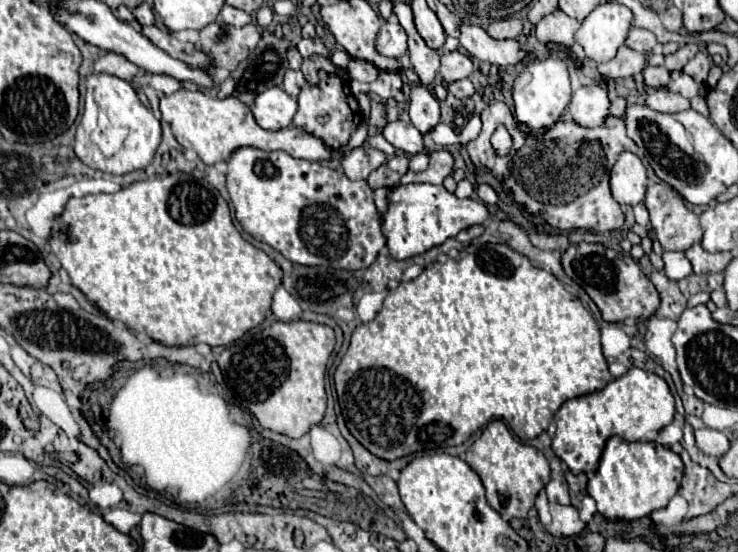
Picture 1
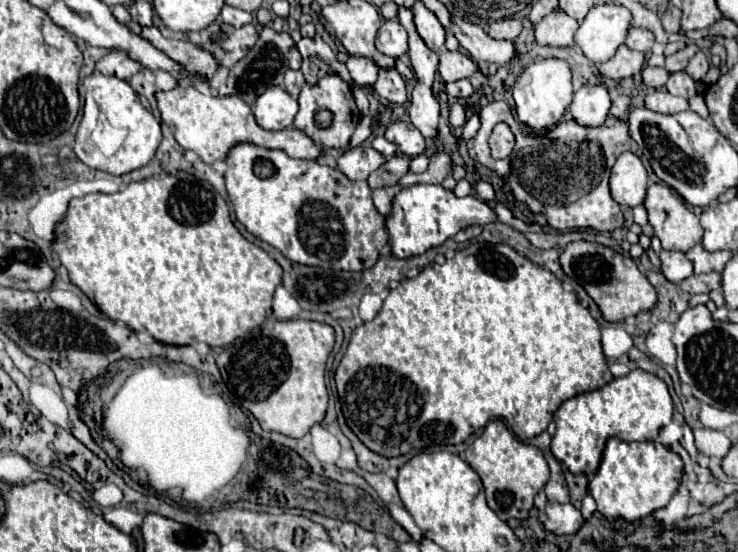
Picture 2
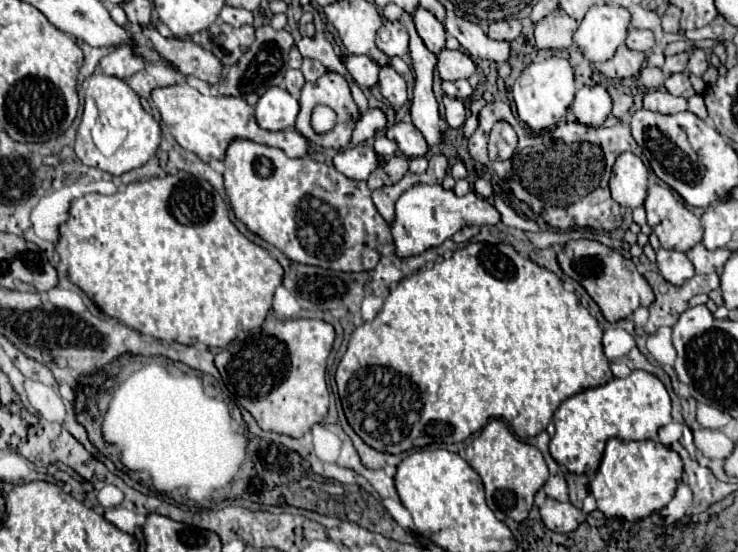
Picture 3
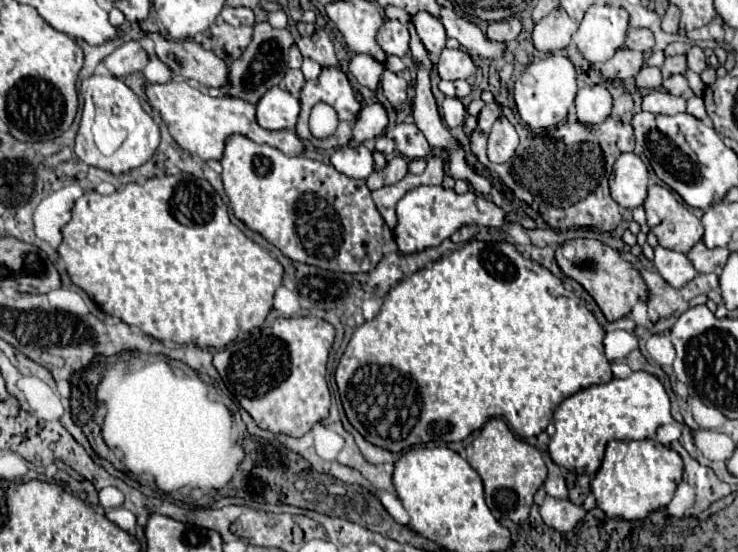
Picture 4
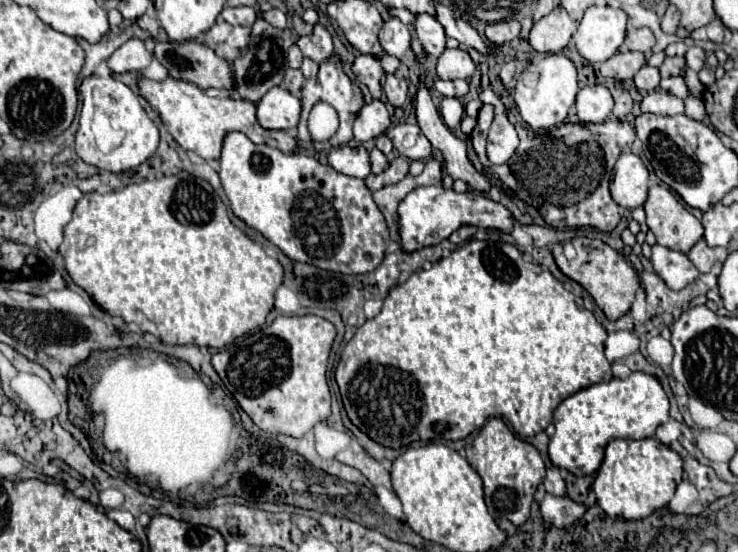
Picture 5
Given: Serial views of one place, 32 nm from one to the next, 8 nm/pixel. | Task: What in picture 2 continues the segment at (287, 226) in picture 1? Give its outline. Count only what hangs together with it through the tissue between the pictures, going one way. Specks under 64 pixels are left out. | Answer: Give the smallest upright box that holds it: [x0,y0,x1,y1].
[226,144,388,272]

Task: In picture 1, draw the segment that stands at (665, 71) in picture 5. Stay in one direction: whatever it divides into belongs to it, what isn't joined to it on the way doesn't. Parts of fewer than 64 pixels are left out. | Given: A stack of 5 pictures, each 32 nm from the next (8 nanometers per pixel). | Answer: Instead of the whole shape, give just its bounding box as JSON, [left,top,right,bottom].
[666,42,698,72]

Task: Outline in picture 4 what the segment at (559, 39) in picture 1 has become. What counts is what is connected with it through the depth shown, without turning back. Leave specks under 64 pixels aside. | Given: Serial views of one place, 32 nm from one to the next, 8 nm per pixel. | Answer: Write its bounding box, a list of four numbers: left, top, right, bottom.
[532,8,578,52]

